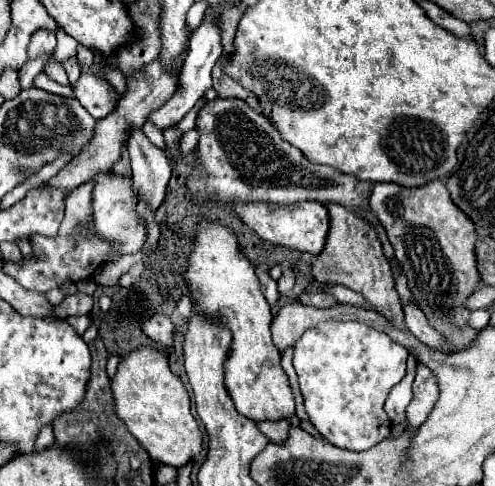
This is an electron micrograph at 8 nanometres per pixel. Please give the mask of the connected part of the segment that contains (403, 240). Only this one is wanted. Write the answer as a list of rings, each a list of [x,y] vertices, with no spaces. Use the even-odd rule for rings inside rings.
[[[435,179],[435,183],[411,187],[411,191],[407,191],[407,187],[395,187],[395,183],[375,183],[369,205],[385,227],[395,259],[409,279],[413,303],[425,313],[431,327],[445,337],[451,351],[457,353],[471,347],[479,331],[467,323],[471,311],[463,305],[479,285],[475,263],[475,243],[479,235],[475,233],[475,223],[451,203],[445,181]]]

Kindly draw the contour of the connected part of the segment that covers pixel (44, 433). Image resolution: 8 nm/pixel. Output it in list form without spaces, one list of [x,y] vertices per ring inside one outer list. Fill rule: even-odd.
[[[45,425],[39,435],[37,435],[37,441],[35,441],[35,451],[41,451],[49,445],[55,443],[55,435],[53,435],[53,425]]]

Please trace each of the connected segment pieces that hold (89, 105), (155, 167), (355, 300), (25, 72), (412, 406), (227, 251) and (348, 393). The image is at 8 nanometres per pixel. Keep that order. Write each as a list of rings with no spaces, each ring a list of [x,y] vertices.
[[[83,73],[79,77],[79,81],[73,85],[73,93],[95,119],[107,117],[117,105],[115,99],[119,99],[119,95],[105,81],[91,73]]]
[[[141,127],[127,131],[127,151],[131,155],[131,167],[133,167],[133,183],[139,199],[147,199],[151,207],[159,207],[167,183],[171,179],[171,165],[167,159],[167,153],[163,149],[157,149]]]
[[[325,285],[323,287],[323,293],[329,293],[329,295],[335,295],[335,299],[339,303],[353,303],[357,307],[365,307],[365,309],[371,309],[369,303],[355,291],[347,289],[347,287],[341,287],[341,285]]]
[[[51,51],[51,53],[43,53],[43,55],[35,57],[35,59],[29,59],[29,61],[19,69],[19,71],[21,71],[21,73],[19,73],[19,79],[23,81],[23,83],[21,83],[23,89],[29,89],[29,87],[33,85],[33,77],[43,71],[45,63],[47,63],[51,57],[53,57],[53,51]]]
[[[419,363],[417,375],[413,381],[413,399],[407,407],[407,427],[411,431],[417,431],[421,423],[425,423],[437,397],[439,397],[439,391],[437,391],[435,375],[423,363]]]
[[[207,221],[197,225],[195,249],[187,261],[185,281],[195,293],[199,309],[215,319],[223,315],[223,321],[233,331],[231,353],[225,363],[225,385],[235,409],[255,423],[281,421],[295,415],[295,397],[281,367],[281,353],[271,339],[271,305],[261,293],[255,265],[239,253],[237,237],[231,229]]]
[[[325,321],[305,331],[295,343],[293,367],[311,423],[329,443],[341,449],[363,451],[383,441],[389,431],[383,403],[391,387],[405,377],[407,357],[409,351],[403,345],[365,323]]]

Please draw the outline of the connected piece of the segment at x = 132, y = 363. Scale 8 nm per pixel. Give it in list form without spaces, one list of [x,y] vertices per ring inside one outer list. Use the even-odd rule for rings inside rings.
[[[141,347],[125,355],[119,363],[117,375],[111,381],[111,387],[119,419],[123,419],[127,429],[153,459],[179,469],[203,451],[203,435],[195,417],[191,415],[189,393],[185,391],[181,379],[171,373],[167,359],[159,351]]]

